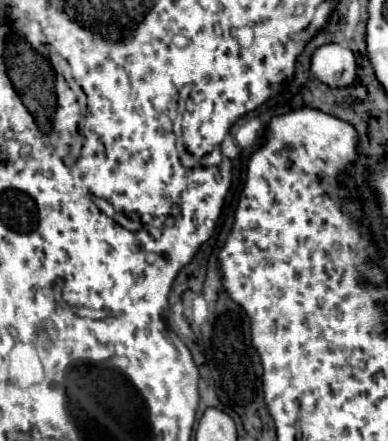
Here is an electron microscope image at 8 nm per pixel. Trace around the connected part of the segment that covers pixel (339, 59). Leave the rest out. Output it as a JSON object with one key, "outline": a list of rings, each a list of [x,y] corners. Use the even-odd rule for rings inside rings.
{"outline":[[[329,43],[313,53],[311,71],[329,87],[351,87],[357,79],[357,61],[349,47]]]}

